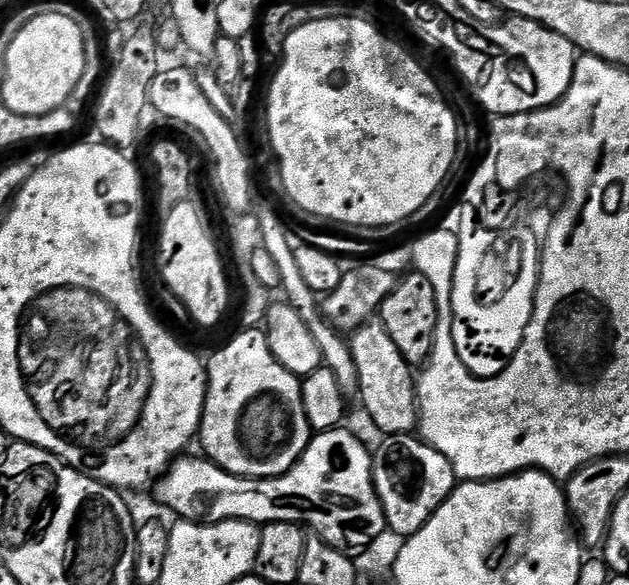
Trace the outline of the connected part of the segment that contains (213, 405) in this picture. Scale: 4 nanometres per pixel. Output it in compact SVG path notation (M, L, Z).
M263 330L244 331L220 347L206 363L208 392L198 432L203 454L247 479L285 475L302 457L313 437L302 405L301 376L278 365Z

